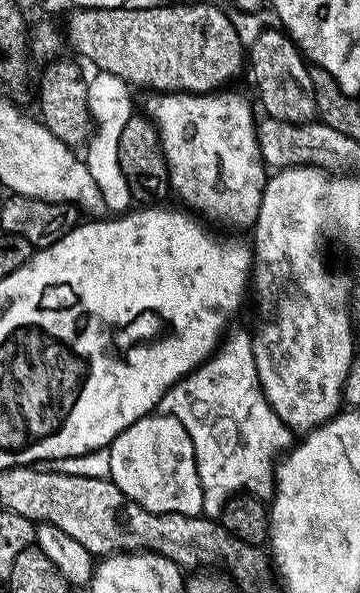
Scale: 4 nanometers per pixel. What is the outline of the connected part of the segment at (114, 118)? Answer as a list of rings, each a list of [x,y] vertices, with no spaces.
[[[103,71],[93,74],[93,77],[87,78],[88,106],[94,122],[90,142],[86,147],[88,170],[90,175],[94,175],[94,183],[98,183],[98,191],[102,191],[105,210],[112,215],[123,215],[133,208],[134,202],[130,187],[126,183],[126,175],[122,175],[122,167],[118,163],[118,139],[122,136],[122,127],[126,127],[126,119],[134,116],[133,90],[127,81],[118,79],[118,75]]]

